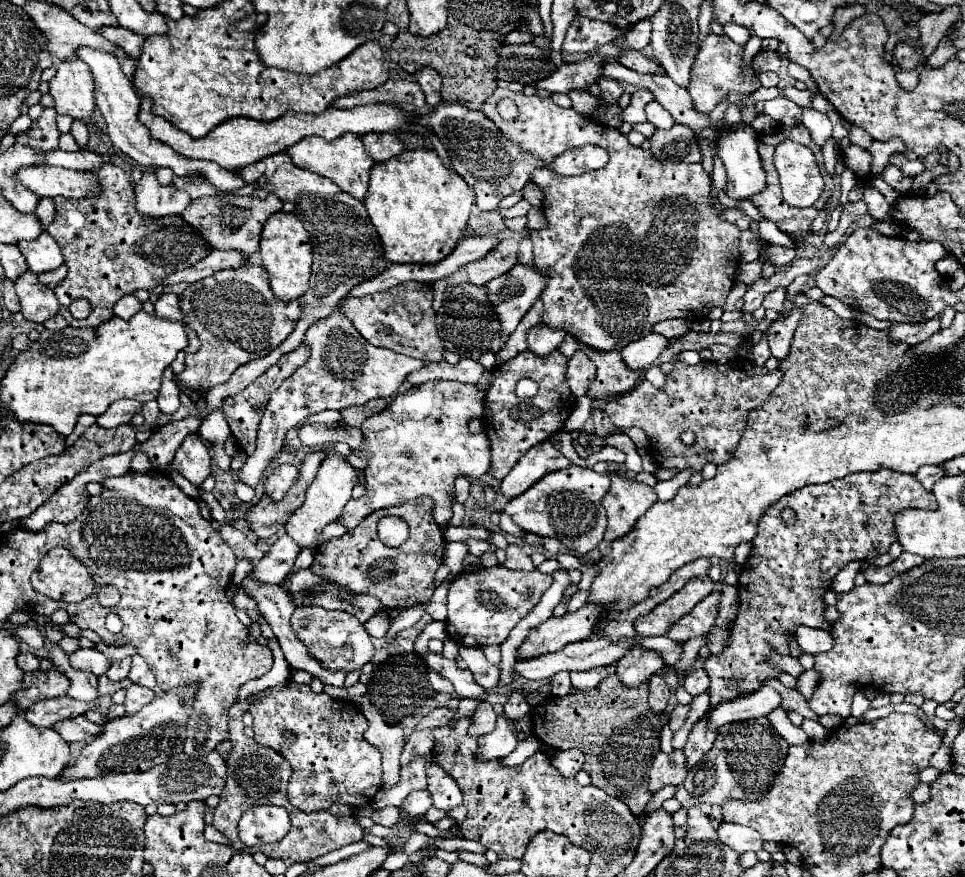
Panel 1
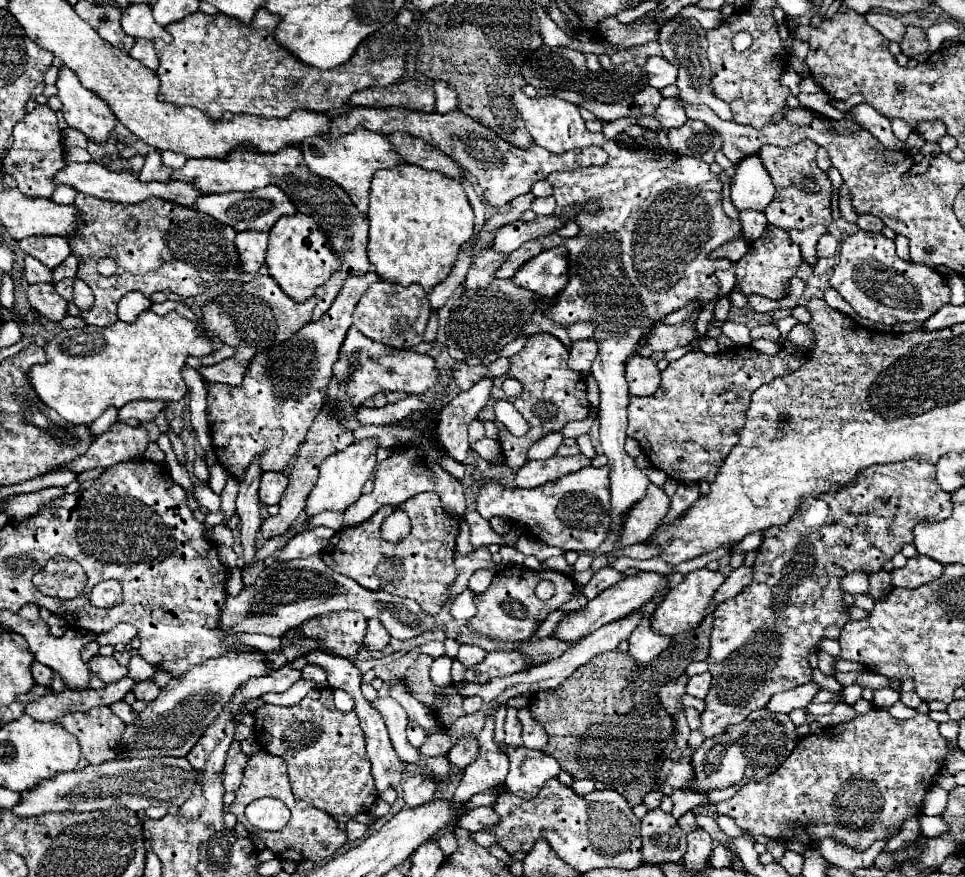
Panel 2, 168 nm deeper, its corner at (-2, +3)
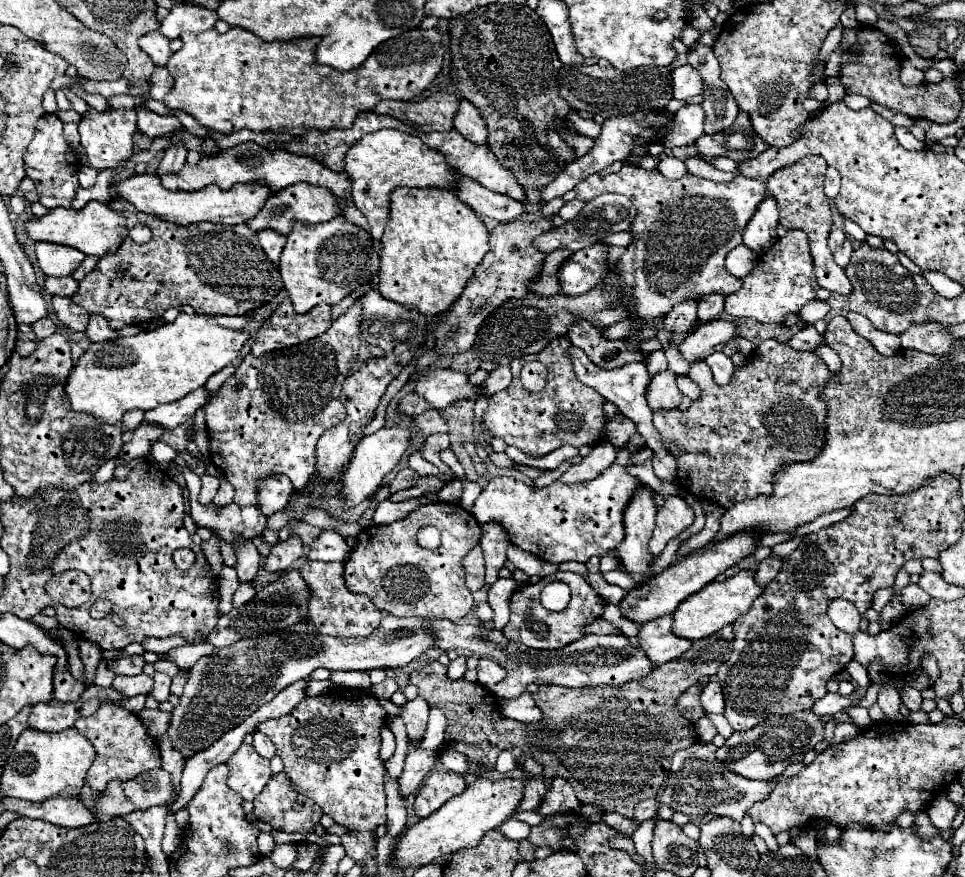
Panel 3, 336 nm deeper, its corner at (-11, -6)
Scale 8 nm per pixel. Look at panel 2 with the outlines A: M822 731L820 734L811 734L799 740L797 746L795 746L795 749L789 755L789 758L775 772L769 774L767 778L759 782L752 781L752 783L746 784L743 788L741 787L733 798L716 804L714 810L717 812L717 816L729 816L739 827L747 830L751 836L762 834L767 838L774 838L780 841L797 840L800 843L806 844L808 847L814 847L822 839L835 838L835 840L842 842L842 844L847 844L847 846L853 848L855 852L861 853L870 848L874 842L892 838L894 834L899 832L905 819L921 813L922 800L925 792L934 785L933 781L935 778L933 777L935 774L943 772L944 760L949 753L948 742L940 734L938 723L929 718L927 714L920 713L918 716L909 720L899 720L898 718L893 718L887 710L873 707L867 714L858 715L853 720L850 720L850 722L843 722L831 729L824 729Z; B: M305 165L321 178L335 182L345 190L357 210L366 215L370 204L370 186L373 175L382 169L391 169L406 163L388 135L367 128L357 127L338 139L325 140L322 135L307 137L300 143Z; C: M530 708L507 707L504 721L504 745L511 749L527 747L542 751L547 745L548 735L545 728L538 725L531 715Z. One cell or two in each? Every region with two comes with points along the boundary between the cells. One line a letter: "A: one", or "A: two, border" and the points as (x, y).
A: one
B: one
C: two, border (518, 710), (517, 718), (521, 724), (521, 736), (524, 746)

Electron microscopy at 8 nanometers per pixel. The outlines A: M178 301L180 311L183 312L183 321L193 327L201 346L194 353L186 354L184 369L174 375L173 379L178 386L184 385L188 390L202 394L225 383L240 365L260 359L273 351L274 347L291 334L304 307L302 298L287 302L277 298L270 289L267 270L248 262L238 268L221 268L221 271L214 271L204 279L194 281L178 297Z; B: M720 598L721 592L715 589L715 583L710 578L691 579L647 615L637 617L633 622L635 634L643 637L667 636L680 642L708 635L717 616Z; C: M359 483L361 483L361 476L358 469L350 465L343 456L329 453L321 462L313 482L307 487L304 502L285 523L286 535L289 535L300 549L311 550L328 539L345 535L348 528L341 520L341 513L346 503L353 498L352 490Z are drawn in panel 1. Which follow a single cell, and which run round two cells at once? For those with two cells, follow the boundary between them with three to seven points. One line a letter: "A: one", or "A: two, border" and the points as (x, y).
A: one
B: two, border (715, 589), (681, 616), (665, 632), (666, 635)
C: two, border (340, 519), (333, 520), (321, 531), (316, 545)

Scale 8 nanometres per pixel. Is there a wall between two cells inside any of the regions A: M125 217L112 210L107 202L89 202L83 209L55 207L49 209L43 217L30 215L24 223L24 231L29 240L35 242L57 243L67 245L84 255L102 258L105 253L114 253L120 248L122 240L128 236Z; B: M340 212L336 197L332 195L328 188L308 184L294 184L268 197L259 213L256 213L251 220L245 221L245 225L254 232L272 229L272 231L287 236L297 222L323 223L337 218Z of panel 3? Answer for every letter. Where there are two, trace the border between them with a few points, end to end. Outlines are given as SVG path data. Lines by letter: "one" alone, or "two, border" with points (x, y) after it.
A: one
B: one

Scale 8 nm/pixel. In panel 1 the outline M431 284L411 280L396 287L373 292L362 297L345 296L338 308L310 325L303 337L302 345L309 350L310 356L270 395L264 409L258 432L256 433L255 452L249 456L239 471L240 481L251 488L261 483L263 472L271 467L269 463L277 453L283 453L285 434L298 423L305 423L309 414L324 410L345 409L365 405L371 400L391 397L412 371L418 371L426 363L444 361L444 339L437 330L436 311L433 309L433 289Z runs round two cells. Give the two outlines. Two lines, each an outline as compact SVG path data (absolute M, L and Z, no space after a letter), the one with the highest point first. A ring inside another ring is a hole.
M411 280L396 287L373 292L362 297L345 296L338 311L353 323L355 330L374 347L390 349L424 363L444 361L444 339L437 330L436 311L433 309L431 284Z
M337 309L307 328L302 345L309 350L310 356L271 393L256 433L255 452L239 471L240 481L251 488L261 483L263 472L272 465L269 461L277 457L277 453L283 453L287 431L298 423L305 423L309 414L324 410L340 412L351 405L365 405L379 398L385 400L406 382L412 371L426 365L419 359L369 344Z

